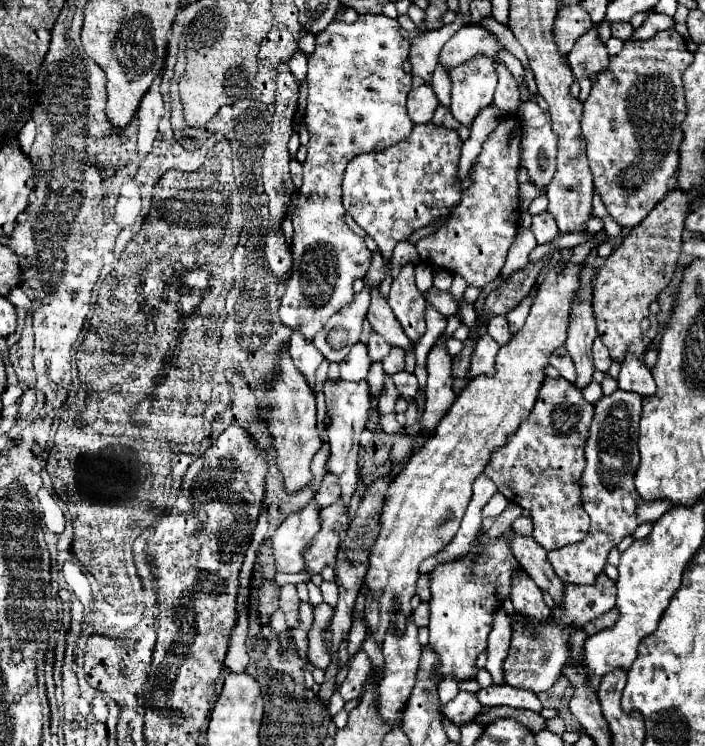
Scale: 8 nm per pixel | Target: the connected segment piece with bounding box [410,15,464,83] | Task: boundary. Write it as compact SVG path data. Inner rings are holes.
M458 15L454 23L440 27L438 31L430 31L422 37L414 37L412 45L410 45L410 61L412 61L412 75L422 77L426 83L430 83L434 67L438 63L438 55L440 49L444 47L444 43L448 41L448 37L452 37L452 33L456 33L456 29L460 29L464 25L464 19Z

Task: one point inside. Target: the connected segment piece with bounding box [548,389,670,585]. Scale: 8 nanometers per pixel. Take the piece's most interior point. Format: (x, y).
(615, 509)

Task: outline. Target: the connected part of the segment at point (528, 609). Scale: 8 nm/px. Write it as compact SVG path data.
M518 571L512 579L512 595L510 595L516 613L528 617L528 621L546 621L550 609L542 601L542 591L532 583L528 573Z

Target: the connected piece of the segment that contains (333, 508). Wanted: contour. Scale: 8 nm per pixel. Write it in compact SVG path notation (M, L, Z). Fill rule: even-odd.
M342 503L324 507L320 511L320 525L320 531L304 551L304 565L310 577L320 573L326 565L336 565L340 543L344 541L348 531L348 511Z

